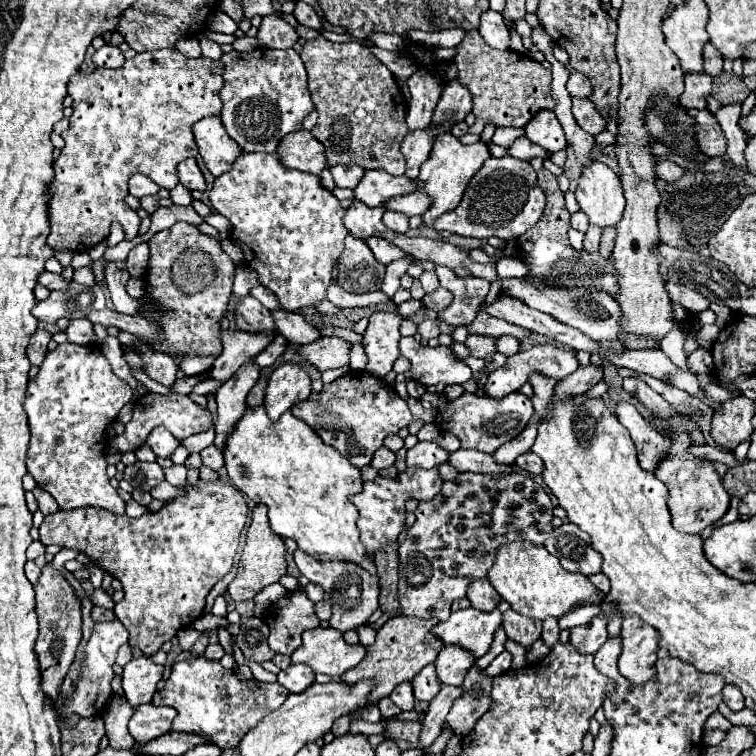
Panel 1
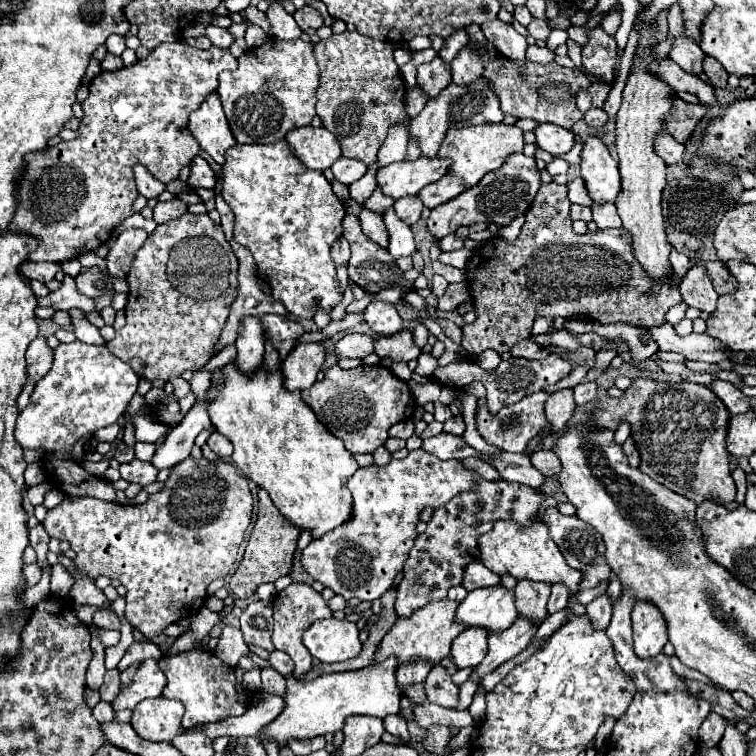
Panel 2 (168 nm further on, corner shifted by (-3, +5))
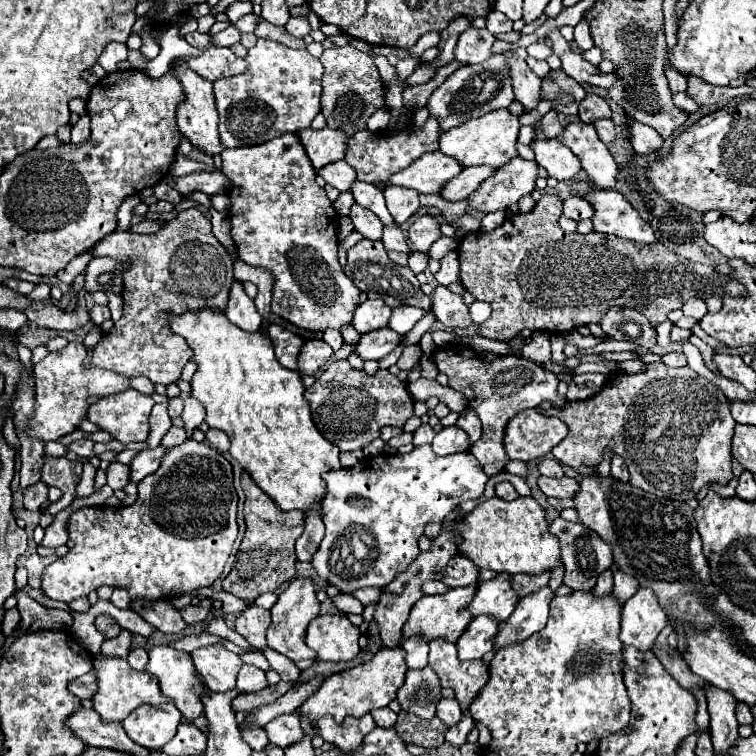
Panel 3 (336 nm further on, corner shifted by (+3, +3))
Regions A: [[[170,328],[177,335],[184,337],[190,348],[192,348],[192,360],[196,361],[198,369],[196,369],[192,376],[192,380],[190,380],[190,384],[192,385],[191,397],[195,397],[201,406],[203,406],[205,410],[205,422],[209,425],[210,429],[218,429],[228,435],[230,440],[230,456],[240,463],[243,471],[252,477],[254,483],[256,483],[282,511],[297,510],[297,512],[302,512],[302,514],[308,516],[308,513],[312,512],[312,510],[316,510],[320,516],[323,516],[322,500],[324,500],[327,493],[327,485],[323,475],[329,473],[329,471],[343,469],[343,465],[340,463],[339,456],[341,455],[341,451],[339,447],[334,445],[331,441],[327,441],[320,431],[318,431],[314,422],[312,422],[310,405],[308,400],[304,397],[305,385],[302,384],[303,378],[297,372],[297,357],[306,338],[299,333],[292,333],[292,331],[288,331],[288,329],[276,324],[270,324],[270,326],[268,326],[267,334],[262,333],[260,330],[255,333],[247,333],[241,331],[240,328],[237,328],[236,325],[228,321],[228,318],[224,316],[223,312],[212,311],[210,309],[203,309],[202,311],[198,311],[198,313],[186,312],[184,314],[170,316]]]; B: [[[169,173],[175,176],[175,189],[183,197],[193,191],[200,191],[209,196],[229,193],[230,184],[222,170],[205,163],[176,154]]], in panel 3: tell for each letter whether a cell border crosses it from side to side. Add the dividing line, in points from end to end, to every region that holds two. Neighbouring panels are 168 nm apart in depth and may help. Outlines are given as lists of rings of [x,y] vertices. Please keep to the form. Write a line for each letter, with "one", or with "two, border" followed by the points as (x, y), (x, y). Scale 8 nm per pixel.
A: two, border (267, 333), (277, 362), (286, 368), (296, 370)
B: two, border (215, 169), (211, 171), (193, 170), (175, 177)

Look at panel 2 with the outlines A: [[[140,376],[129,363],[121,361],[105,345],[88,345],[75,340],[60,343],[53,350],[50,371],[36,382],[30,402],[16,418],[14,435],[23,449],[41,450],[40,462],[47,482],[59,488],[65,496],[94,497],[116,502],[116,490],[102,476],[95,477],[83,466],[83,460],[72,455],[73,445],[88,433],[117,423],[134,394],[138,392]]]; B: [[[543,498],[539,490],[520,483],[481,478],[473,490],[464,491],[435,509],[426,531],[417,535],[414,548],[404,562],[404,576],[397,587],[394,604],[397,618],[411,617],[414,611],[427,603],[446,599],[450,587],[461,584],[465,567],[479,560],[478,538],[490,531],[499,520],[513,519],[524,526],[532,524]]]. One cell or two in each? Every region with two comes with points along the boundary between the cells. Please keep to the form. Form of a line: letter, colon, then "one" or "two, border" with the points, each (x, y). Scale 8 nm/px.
A: one
B: one

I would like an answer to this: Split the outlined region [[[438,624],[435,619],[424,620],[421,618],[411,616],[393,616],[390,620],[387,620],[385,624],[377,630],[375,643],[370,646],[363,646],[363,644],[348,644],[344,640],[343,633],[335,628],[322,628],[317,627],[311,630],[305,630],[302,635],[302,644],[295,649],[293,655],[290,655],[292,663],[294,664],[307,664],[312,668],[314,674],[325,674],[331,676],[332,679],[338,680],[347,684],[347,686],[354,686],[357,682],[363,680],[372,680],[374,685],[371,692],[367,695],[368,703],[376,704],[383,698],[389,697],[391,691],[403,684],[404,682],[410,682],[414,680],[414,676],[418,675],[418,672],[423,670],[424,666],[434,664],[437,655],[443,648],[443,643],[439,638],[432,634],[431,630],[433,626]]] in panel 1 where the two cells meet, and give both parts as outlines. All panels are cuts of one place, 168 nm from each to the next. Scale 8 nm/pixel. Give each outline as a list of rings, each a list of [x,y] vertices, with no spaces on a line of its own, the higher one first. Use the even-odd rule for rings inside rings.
[[[393,616],[377,630],[375,643],[367,646],[363,661],[347,670],[340,681],[347,686],[354,686],[363,680],[372,680],[374,685],[367,695],[368,703],[376,704],[383,698],[389,697],[391,691],[403,684],[414,680],[414,676],[423,670],[424,666],[434,664],[437,655],[443,648],[443,643],[432,634],[433,626],[438,624],[435,619],[424,620],[411,616]]]
[[[317,627],[305,630],[302,635],[302,644],[290,655],[292,663],[307,664],[312,668],[314,674],[325,674],[332,679],[338,680],[347,670],[359,665],[366,655],[366,647],[363,644],[348,644],[344,640],[343,633],[335,628]]]

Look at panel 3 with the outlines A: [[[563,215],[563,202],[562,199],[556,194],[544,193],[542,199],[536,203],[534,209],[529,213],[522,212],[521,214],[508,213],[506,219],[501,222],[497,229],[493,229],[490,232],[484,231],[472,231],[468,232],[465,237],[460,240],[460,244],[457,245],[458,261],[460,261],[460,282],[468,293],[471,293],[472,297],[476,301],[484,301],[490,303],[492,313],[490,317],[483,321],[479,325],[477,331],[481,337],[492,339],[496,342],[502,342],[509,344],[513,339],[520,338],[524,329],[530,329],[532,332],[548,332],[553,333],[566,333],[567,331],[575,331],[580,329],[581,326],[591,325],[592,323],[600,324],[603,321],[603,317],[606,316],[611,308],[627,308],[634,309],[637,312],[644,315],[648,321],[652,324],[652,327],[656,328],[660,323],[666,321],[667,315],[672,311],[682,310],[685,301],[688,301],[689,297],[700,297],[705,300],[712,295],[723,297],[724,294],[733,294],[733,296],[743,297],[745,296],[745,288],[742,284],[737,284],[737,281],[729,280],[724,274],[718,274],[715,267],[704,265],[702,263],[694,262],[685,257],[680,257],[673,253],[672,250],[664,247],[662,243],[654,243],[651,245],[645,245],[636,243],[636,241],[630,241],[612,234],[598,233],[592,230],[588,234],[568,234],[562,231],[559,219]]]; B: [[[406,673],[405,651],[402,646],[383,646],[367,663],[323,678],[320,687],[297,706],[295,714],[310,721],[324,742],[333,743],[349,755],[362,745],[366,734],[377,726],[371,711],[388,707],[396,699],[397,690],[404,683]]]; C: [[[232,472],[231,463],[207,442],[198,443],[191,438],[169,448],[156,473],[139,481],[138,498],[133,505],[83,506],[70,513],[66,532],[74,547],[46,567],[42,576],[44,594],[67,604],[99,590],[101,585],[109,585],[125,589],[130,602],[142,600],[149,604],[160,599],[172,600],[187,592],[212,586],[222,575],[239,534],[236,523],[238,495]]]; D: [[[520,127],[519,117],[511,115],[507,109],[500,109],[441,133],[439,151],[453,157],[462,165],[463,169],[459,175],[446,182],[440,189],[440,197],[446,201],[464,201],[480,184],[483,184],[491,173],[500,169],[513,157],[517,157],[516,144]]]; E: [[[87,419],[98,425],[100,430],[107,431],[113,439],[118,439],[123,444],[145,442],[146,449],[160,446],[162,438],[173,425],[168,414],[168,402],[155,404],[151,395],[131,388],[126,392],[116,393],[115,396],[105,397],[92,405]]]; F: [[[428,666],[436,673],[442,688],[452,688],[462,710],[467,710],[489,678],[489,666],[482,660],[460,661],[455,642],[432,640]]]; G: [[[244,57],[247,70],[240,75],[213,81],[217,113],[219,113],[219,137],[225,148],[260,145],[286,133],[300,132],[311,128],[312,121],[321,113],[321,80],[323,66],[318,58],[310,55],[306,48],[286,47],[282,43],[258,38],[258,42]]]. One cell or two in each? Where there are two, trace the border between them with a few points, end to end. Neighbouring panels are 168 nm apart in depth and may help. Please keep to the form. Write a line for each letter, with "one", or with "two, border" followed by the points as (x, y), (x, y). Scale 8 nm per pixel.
A: one
B: two, border (370, 714), (358, 717), (348, 715), (340, 721), (331, 715), (323, 715), (315, 724)
C: one
D: two, border (463, 168), (486, 164), (494, 170)
E: two, border (155, 404), (149, 412), (148, 433), (145, 442)
F: one
G: one

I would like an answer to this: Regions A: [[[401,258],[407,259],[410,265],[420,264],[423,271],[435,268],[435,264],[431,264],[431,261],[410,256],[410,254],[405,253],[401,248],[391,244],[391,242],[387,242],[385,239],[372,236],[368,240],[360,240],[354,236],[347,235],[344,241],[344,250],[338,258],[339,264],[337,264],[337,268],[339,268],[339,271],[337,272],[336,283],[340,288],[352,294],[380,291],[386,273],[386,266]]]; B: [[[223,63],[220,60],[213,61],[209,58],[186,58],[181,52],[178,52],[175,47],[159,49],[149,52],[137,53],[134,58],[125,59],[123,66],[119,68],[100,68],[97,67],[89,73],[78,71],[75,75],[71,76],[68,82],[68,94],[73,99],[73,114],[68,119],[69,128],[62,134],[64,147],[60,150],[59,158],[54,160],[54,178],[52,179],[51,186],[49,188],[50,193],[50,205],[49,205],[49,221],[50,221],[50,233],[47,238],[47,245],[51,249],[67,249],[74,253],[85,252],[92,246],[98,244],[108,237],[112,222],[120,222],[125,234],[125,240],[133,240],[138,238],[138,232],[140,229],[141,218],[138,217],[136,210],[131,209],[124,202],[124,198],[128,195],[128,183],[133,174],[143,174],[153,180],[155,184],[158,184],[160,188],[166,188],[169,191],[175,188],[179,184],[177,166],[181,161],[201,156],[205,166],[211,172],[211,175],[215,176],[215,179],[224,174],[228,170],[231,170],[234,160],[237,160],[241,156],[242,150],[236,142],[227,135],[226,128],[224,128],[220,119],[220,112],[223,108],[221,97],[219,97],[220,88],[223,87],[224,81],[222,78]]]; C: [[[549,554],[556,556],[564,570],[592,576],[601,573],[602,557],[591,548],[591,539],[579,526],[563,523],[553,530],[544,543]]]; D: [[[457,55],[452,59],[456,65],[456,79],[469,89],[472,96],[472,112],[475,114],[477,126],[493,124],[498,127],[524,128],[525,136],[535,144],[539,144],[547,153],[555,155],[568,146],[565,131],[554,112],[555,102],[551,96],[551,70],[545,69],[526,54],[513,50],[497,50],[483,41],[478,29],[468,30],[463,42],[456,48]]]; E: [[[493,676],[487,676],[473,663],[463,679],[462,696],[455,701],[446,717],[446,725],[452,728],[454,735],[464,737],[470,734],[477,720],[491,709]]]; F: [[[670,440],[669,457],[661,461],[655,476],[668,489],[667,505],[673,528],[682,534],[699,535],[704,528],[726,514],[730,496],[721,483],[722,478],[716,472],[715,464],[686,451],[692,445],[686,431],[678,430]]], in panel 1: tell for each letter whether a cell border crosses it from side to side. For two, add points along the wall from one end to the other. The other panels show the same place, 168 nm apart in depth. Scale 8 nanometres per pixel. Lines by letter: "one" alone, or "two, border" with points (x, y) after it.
A: two, border (366, 240), (365, 242), (370, 252), (385, 267)
B: two, border (219, 117), (214, 115), (204, 117), (191, 127), (198, 154)
C: one
D: two, border (553, 111), (548, 108), (542, 108), (524, 127)
E: one
F: one

